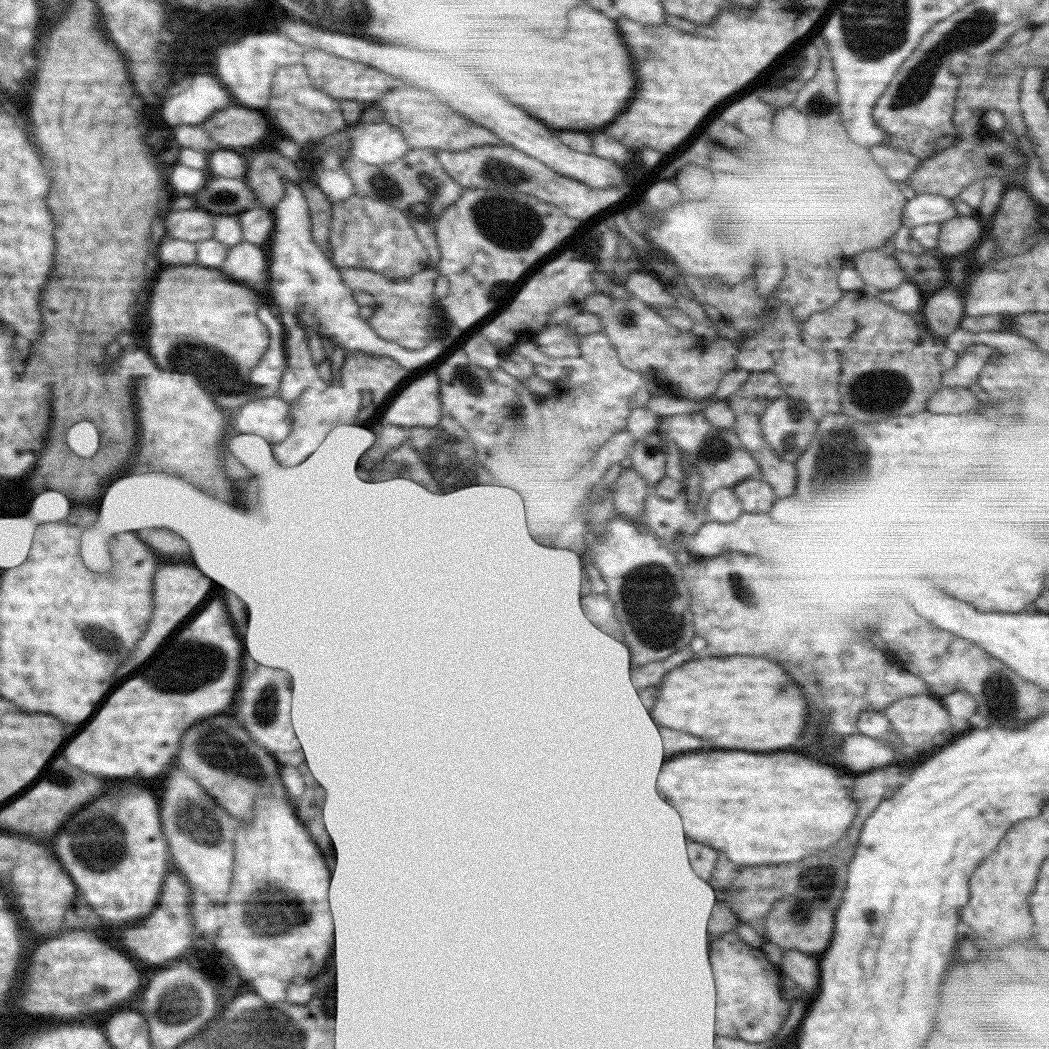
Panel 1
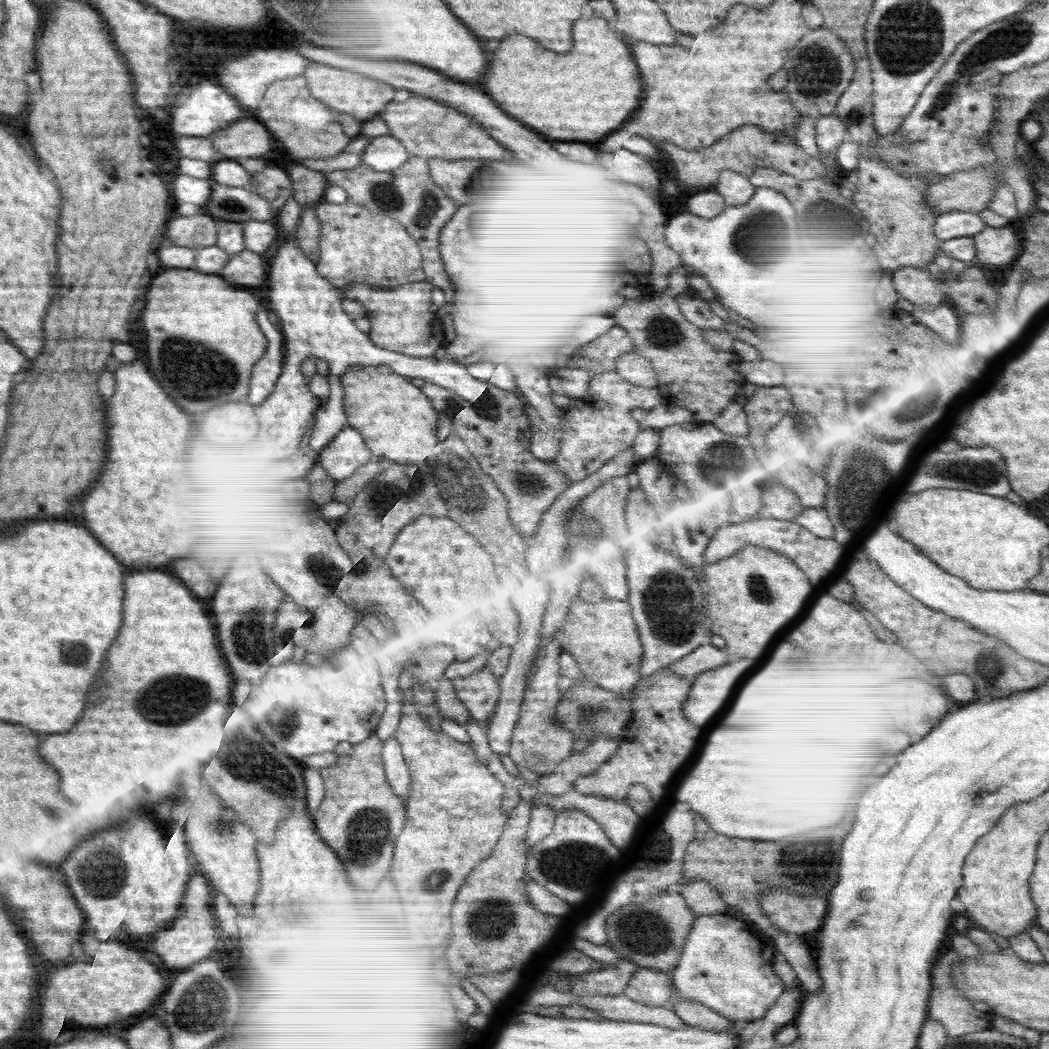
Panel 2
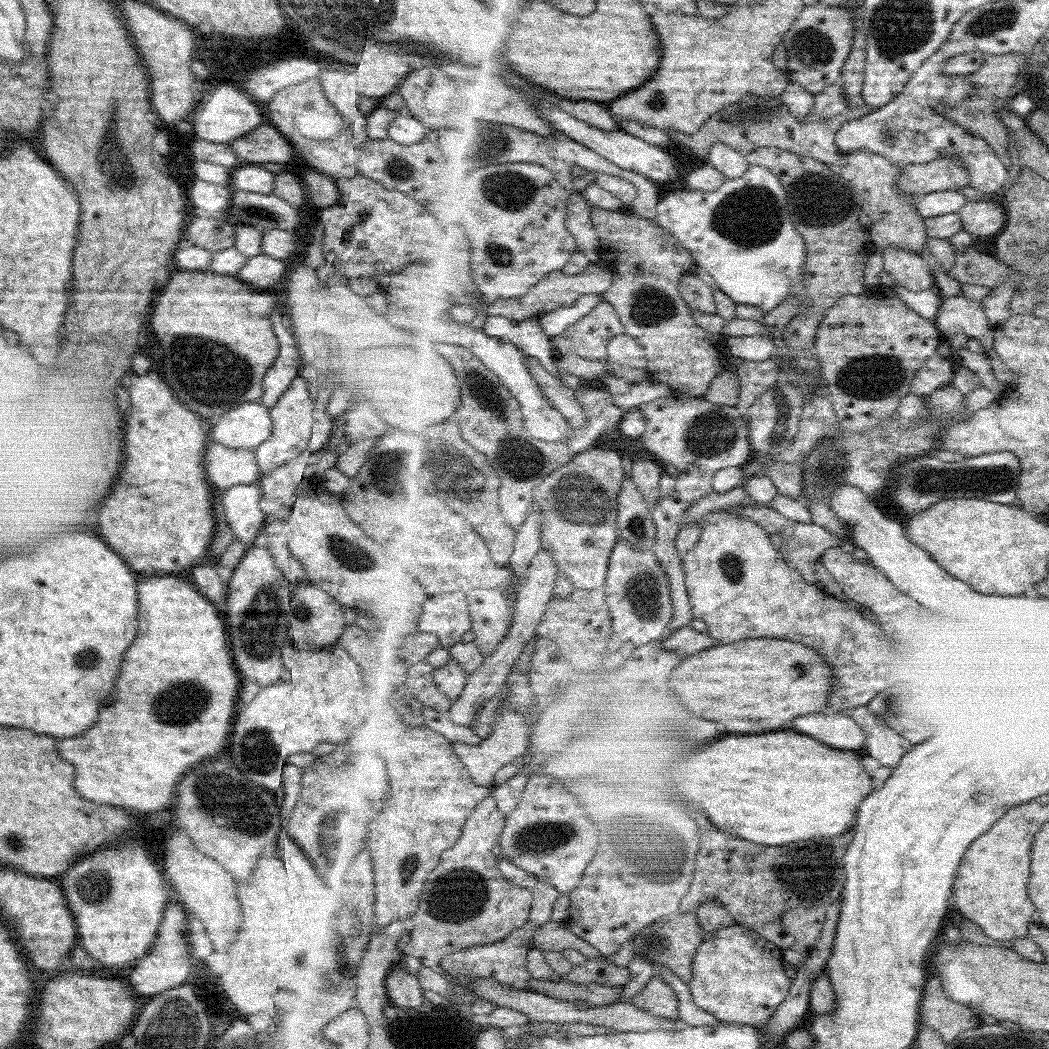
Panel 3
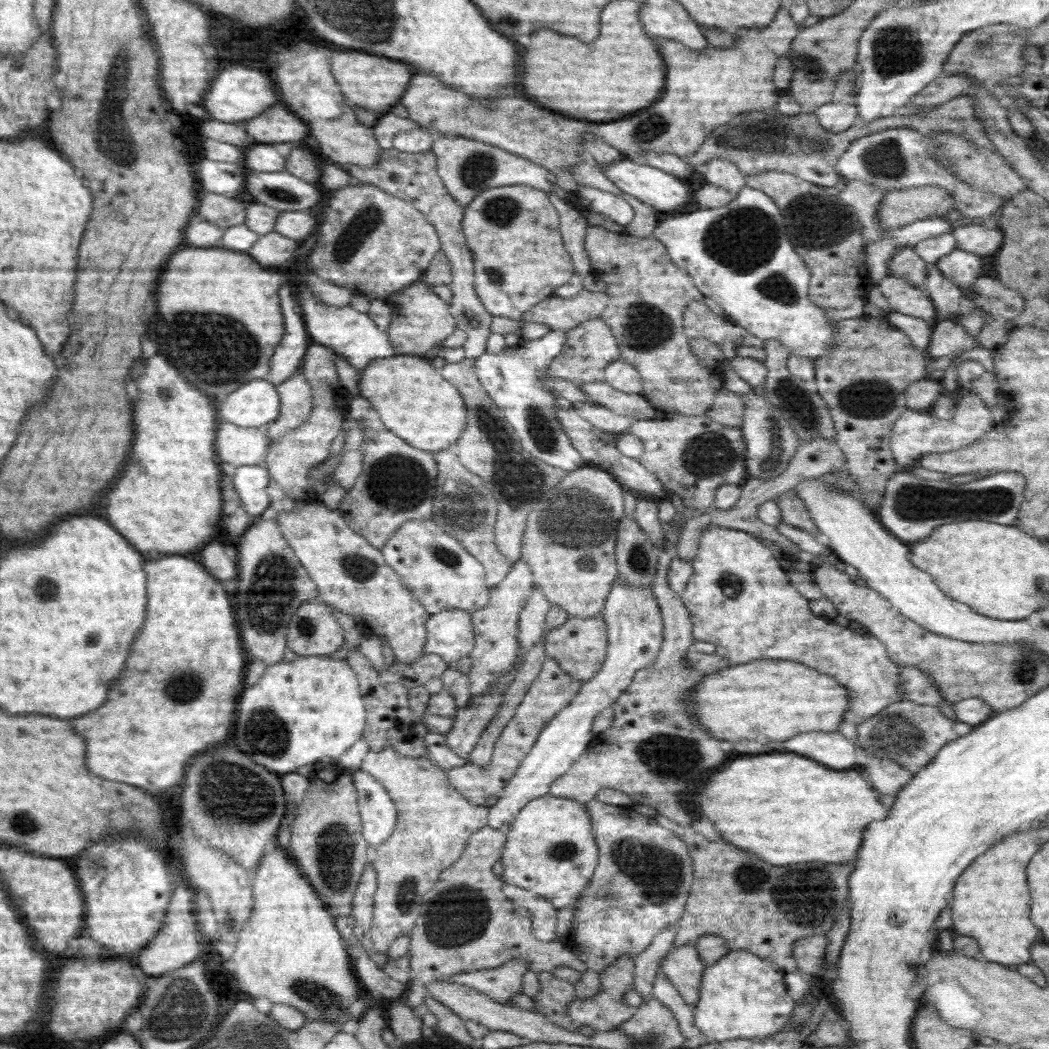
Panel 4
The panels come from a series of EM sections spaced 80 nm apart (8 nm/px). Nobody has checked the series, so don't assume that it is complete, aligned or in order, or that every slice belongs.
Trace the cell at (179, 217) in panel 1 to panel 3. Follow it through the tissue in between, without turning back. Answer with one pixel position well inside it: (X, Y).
(212, 234)

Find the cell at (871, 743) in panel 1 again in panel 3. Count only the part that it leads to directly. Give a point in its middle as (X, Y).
(838, 731)

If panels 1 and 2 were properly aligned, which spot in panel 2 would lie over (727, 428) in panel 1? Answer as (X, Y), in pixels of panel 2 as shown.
(735, 441)

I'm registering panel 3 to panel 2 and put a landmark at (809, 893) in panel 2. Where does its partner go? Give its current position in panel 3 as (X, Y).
(811, 898)

